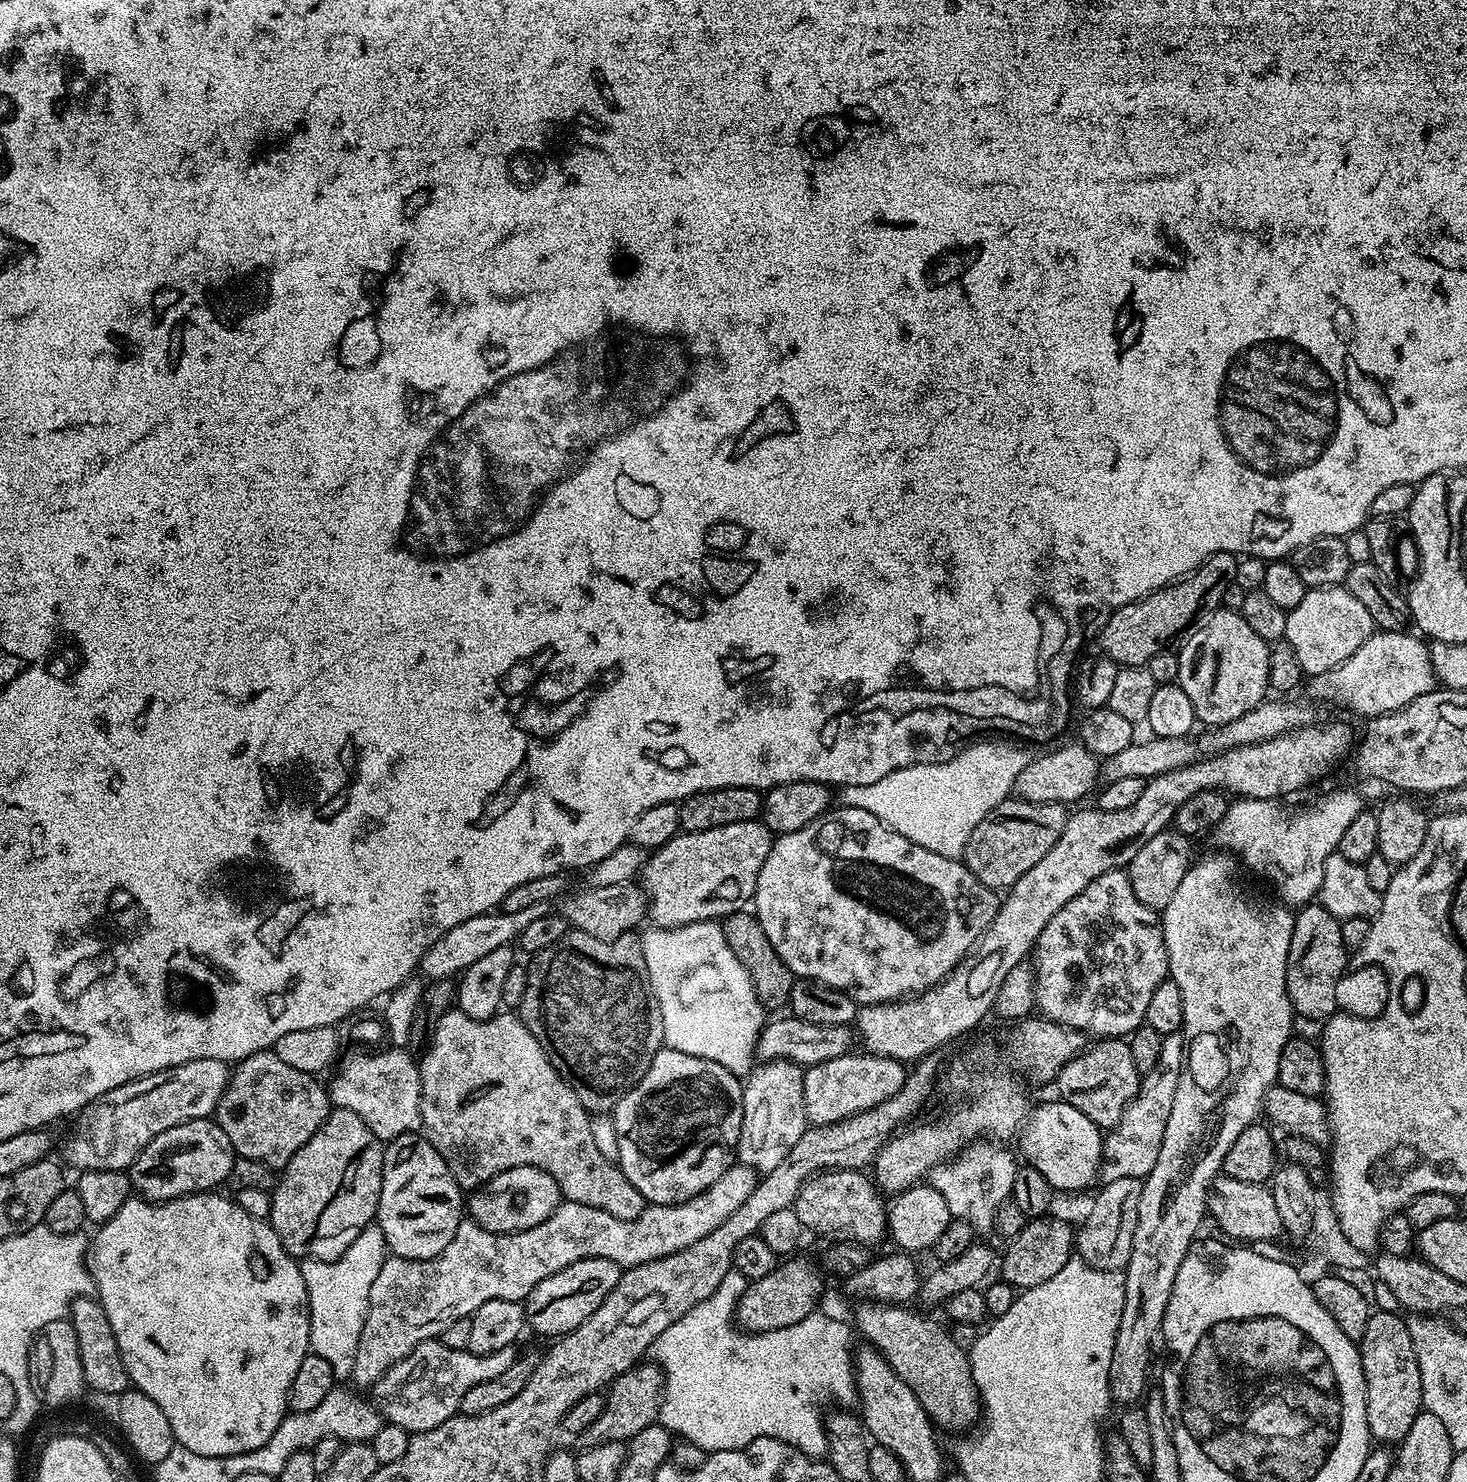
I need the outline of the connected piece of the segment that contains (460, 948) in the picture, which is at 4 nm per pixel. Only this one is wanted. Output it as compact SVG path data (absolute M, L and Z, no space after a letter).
M535 904L526 910L518 910L514 914L503 910L493 910L483 912L481 916L468 918L465 922L454 926L454 930L446 930L446 934L442 934L442 938L438 938L438 942L434 942L434 946L430 946L428 953L420 959L419 971L425 972L429 981L455 977L483 955L490 954L500 946L515 943L527 926L530 926L535 920L544 919L545 915L545 905Z

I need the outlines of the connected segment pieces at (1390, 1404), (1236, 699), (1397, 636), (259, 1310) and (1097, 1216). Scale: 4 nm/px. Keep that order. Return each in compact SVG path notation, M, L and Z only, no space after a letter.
M1373 1311L1358 1347L1366 1386L1368 1435L1384 1446L1399 1445L1406 1438L1414 1418L1418 1418L1424 1402L1418 1358L1414 1358L1414 1342L1410 1342L1407 1319L1392 1312Z
M1219 610L1188 641L1184 649L1179 649L1177 681L1194 705L1197 721L1204 726L1219 726L1234 722L1234 718L1242 718L1250 710L1264 703L1269 695L1268 687L1268 650L1269 641L1258 638L1239 612Z
M1373 631L1372 636L1366 638L1350 658L1346 658L1346 662L1307 681L1308 692L1313 696L1311 699L1349 708L1363 718L1375 718L1396 712L1414 702L1414 698L1422 698L1422 694L1433 691L1438 681L1432 669L1429 645L1419 635L1408 635L1407 631Z
M215 1191L196 1192L192 1196L180 1196L176 1200L166 1200L163 1202L153 1202L143 1198L130 1198L122 1206L122 1210L118 1210L118 1214L114 1214L114 1218L110 1218L106 1223L99 1225L96 1241L91 1241L90 1251L86 1256L88 1270L92 1274L92 1282L94 1285L95 1295L98 1297L101 1306L106 1310L106 1318L110 1318L110 1330L114 1330L114 1338L118 1342L118 1350L122 1362L128 1371L128 1379L134 1385L135 1391L146 1394L146 1398L150 1398L150 1402L158 1402L158 1410L162 1410L162 1414L166 1414L166 1422L170 1422L170 1430L174 1434L176 1444L186 1447L196 1454L206 1456L226 1456L246 1454L248 1451L258 1450L260 1446L266 1445L271 1436L277 1430L279 1423L282 1422L286 1413L289 1411L288 1391L294 1382L294 1374L298 1374L298 1366L302 1366L302 1358L310 1355L310 1314L308 1313L308 1291L306 1290L306 1282L300 1273L299 1263L284 1249L284 1243L278 1238L278 1234L272 1229L268 1220L260 1220L258 1217L252 1217L236 1202L228 1196L216 1196Z
M1118 1178L1107 1181L1096 1196L1084 1225L1074 1236L1074 1248L1079 1259L1103 1272L1120 1272L1130 1262L1130 1250L1134 1246L1134 1230L1138 1226L1138 1202L1144 1185L1141 1178Z

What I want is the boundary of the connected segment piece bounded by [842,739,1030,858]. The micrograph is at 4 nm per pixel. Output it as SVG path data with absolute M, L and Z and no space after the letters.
M984 740L969 743L952 760L941 764L912 764L909 768L899 768L886 778L874 782L870 786L854 786L843 789L843 803L849 808L861 808L874 814L887 828L892 828L902 838L910 838L918 846L926 846L926 850L934 850L934 854L960 858L964 855L964 847L974 834L974 826L982 822L989 814L1013 795L1018 774L1028 764L1029 753L1012 744L999 744L996 740Z

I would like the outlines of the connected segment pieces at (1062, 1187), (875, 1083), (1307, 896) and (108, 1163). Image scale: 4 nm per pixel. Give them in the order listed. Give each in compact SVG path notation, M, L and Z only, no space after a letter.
M1053 1098L1045 1104L1040 1104L1031 1109L1030 1115L1026 1121L1026 1127L1019 1133L1020 1152L1024 1155L1023 1159L1034 1170L1039 1170L1042 1178L1050 1182L1050 1186L1057 1193L1060 1192L1080 1192L1083 1188L1091 1186L1100 1176L1100 1161L1104 1158L1104 1136L1102 1130L1082 1110L1074 1110L1066 1101Z
M853 1050L846 1056L807 1065L804 1068L804 1105L808 1123L819 1126L848 1120L854 1114L886 1102L886 1098L894 1098L894 1094L902 1090L905 1079L906 1068L901 1061L874 1056L863 1050Z
M1328 792L1321 800L1316 800L1313 804L1305 806L1301 812L1296 812L1291 816L1286 809L1283 808L1283 803L1274 800L1250 800L1247 798L1236 798L1229 803L1228 808L1225 811L1225 816L1217 822L1214 827L1214 834L1216 834L1216 840L1221 844L1219 846L1225 853L1229 853L1236 858L1237 861L1246 869L1249 868L1256 876L1261 876L1266 883L1272 884L1272 888L1281 896L1279 898L1285 905L1288 906L1303 906L1313 903L1317 899L1320 887L1322 886L1322 869L1326 867L1326 858L1330 858L1330 854L1334 854L1338 851L1340 843L1342 842L1342 834L1350 826L1350 822L1354 822L1354 818L1358 818L1360 812L1365 811L1366 804L1360 801L1360 796L1356 792Z
M198 1058L182 1066L146 1074L126 1086L118 1086L75 1113L76 1125L64 1140L64 1156L76 1170L131 1169L132 1164L162 1134L182 1122L202 1120L215 1113L228 1085L230 1068L223 1060Z

